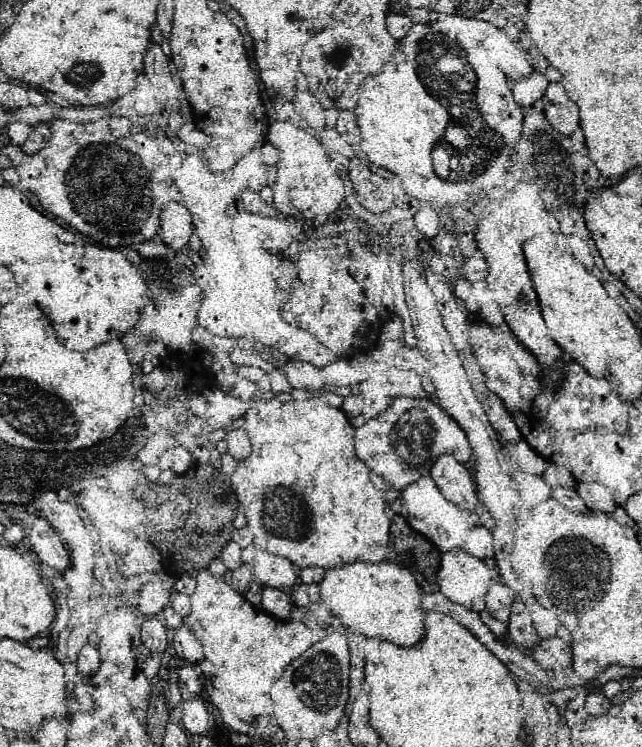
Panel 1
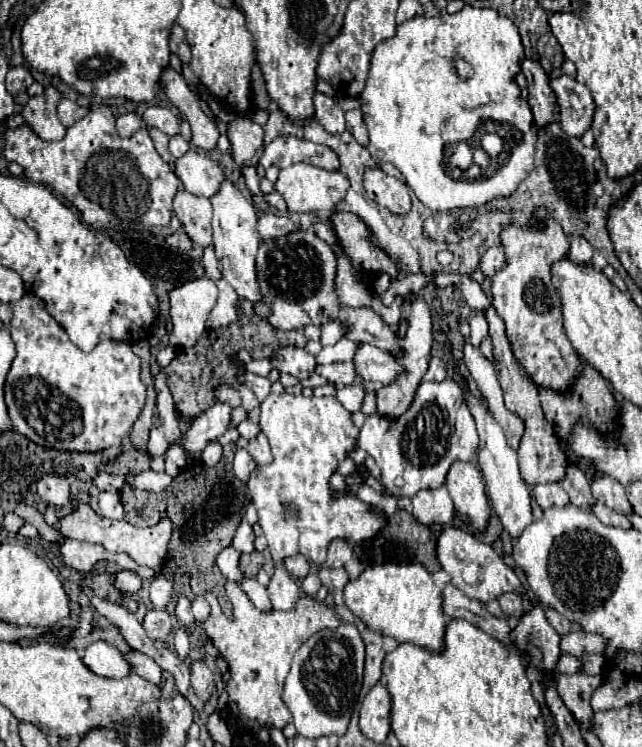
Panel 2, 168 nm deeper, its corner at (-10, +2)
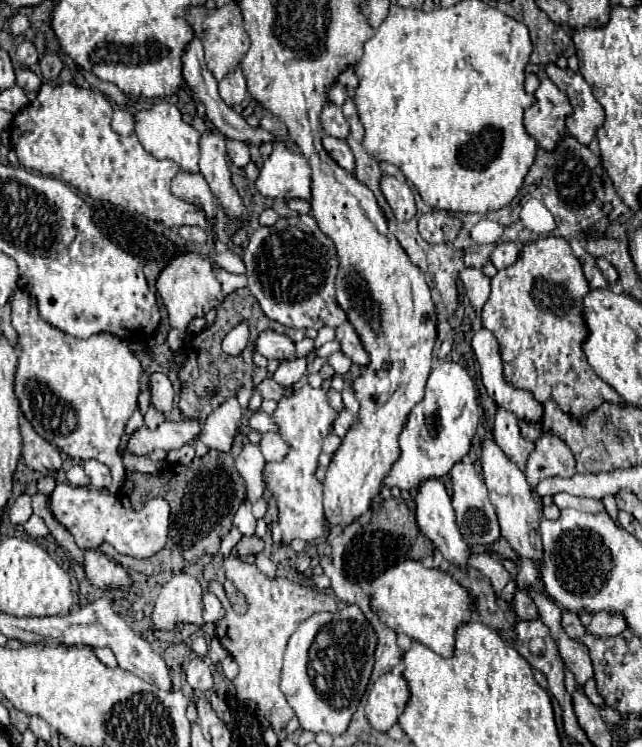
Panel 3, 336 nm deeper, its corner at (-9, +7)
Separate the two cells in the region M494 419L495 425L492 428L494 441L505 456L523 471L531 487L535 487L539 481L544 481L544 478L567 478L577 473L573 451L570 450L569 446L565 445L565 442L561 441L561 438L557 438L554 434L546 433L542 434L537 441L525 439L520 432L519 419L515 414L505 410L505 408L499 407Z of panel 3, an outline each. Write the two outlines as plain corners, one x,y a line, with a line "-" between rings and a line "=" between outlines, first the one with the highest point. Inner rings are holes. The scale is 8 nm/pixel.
499,407
494,419
495,425
492,428
494,441
505,456
525,473
526,463
534,452
535,441
525,439
524,435
521,435
519,419
505,408
=
546,433
535,441
534,452
526,463
525,476
528,484
535,487
544,478
568,476
577,473
573,451
561,438

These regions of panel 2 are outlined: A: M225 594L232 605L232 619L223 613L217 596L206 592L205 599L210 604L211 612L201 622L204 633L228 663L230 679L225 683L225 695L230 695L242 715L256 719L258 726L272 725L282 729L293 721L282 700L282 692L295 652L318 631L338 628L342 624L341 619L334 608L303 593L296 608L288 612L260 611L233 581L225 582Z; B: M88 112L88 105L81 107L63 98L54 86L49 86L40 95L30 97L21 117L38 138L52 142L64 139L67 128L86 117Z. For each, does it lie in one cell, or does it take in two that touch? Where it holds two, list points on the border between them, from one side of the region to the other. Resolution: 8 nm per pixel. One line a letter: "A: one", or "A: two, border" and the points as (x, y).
A: one
B: two, border (62, 97), (57, 103), (56, 113), (57, 118), (67, 127)

